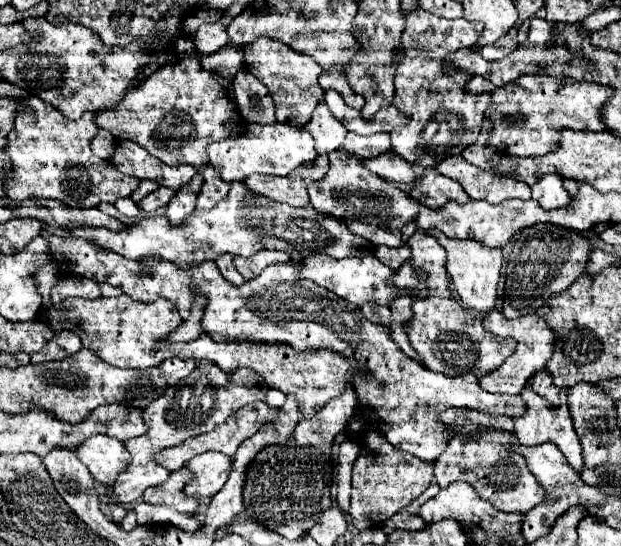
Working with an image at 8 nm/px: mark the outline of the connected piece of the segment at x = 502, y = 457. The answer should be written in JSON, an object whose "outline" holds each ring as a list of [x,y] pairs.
{"outline":[[[477,428],[477,444],[467,444],[467,440],[471,438],[461,436],[461,442],[449,442],[445,452],[435,460],[435,480],[441,488],[463,478],[463,474],[477,474],[477,494],[483,500],[489,500],[497,510],[525,514],[533,506],[543,502],[545,488],[527,470],[525,460],[519,454],[507,450],[507,444],[517,444],[515,432],[497,432],[497,428]]]}

